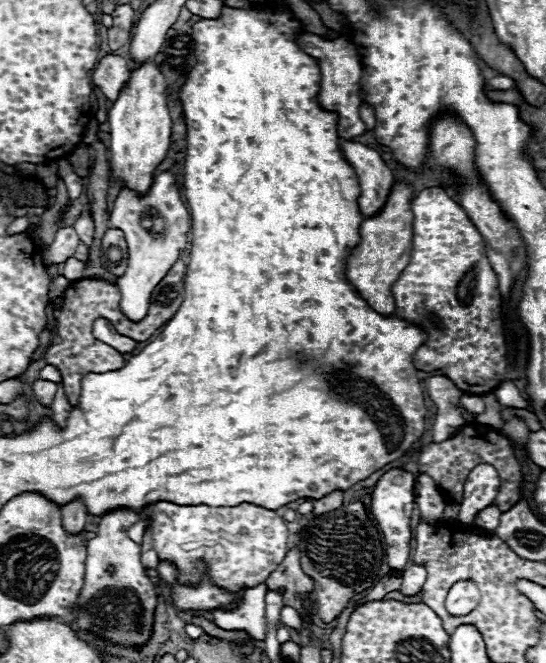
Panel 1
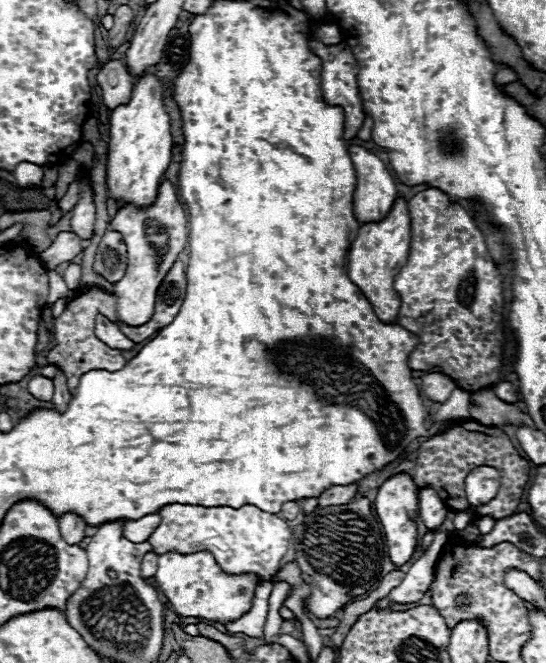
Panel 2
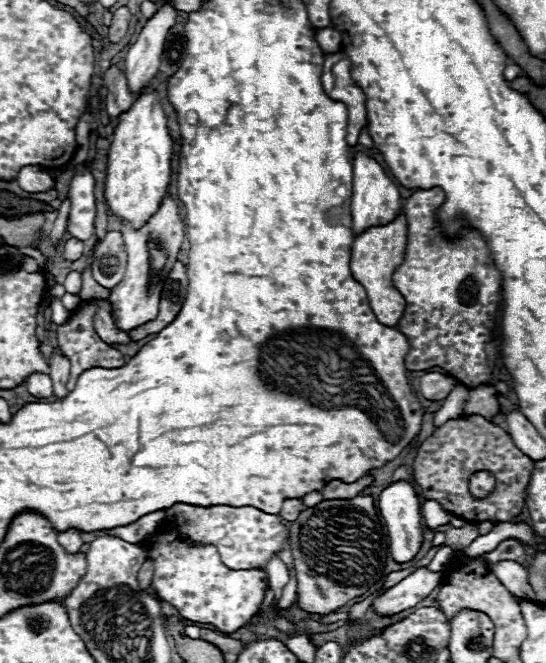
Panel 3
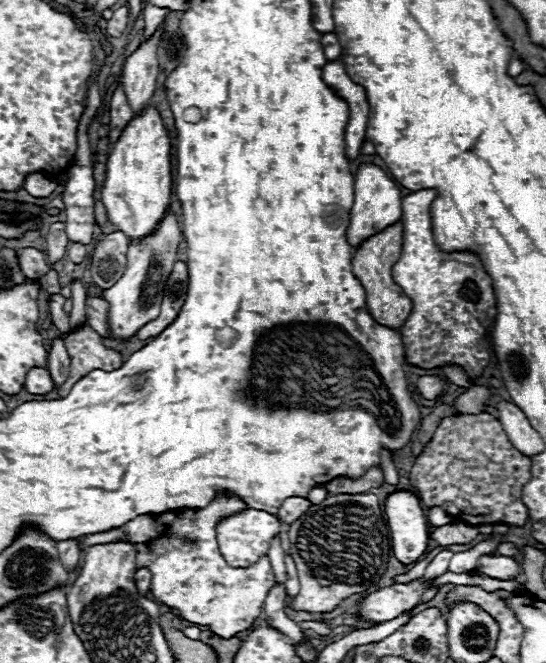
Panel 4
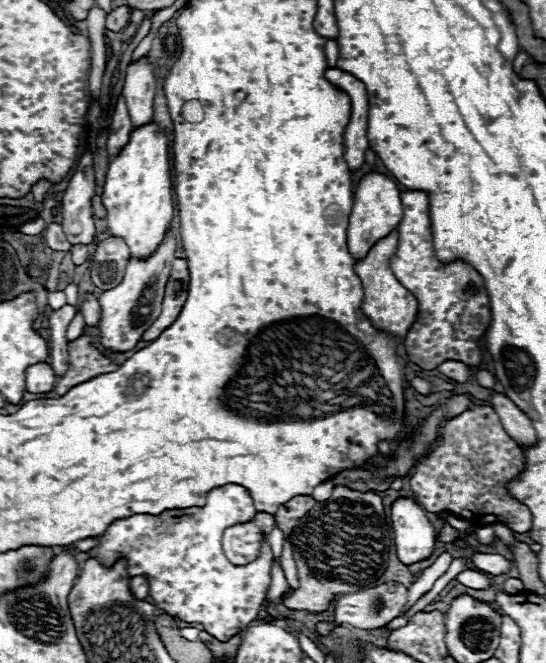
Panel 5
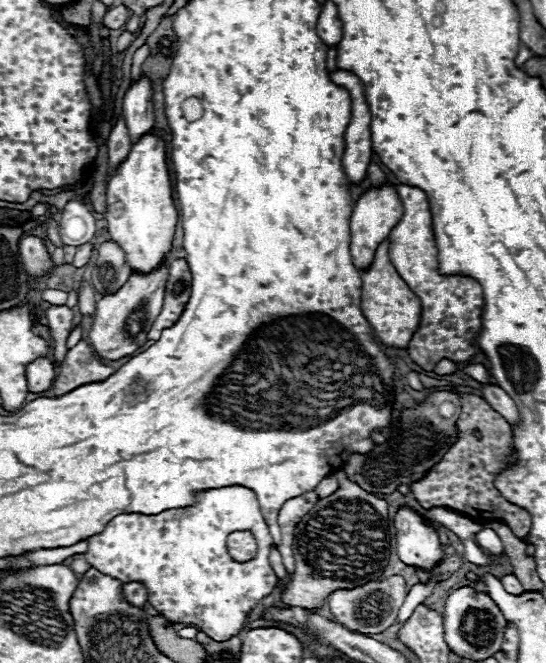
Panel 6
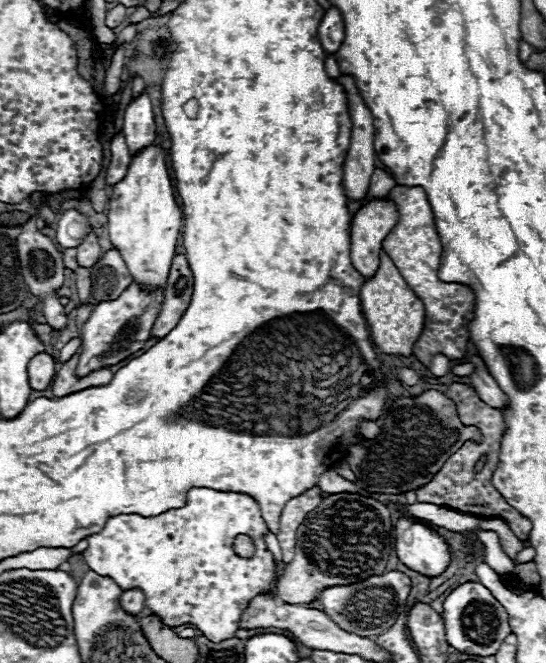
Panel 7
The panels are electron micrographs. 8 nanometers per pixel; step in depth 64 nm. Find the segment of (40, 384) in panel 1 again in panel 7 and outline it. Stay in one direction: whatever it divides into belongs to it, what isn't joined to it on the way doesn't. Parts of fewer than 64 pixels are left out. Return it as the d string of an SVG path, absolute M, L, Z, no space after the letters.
M46 352L36 354L28 364L30 388L32 390L46 390L56 374L54 366L56 366L56 360L50 354L46 354Z

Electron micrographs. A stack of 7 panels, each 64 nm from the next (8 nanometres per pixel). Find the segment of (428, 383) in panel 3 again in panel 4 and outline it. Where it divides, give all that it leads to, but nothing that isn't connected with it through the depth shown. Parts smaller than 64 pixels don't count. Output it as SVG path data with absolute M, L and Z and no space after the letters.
M422 376L416 380L416 390L428 400L438 398L442 394L442 386L444 386L444 382L438 376Z

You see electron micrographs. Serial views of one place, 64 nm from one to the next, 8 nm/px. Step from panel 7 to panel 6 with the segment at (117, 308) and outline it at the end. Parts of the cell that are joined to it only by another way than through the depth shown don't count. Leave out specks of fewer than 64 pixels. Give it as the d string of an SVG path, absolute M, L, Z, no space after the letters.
M168 264L150 274L132 272L128 282L116 294L104 296L102 300L96 302L92 328L88 332L88 344L98 360L106 362L120 360L136 352L148 340L148 330L152 328L156 316L162 312L166 280L168 280Z

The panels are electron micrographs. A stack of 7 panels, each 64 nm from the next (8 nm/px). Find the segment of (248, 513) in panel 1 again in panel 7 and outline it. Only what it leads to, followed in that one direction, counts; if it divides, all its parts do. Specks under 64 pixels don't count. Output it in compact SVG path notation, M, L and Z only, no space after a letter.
M240 534L240 536L236 536L236 540L234 540L234 550L236 550L238 556L248 558L248 556L254 554L254 544L252 544L252 540L250 540L248 536Z

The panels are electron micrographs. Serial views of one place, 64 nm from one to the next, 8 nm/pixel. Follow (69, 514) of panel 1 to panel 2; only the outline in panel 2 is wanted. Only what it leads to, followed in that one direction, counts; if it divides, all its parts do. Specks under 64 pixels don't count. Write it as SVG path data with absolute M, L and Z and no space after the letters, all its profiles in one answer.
M64 514L60 518L60 534L68 544L80 544L84 538L84 528L86 524L74 514Z

